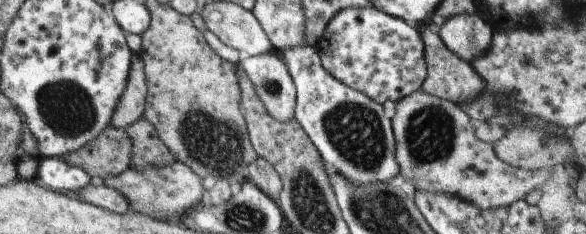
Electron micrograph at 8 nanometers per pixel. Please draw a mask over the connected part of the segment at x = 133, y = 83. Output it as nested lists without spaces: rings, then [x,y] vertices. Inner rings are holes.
[[[132,52],[127,84],[111,115],[109,126],[114,129],[124,129],[133,124],[142,116],[145,97],[146,80],[141,56]]]

